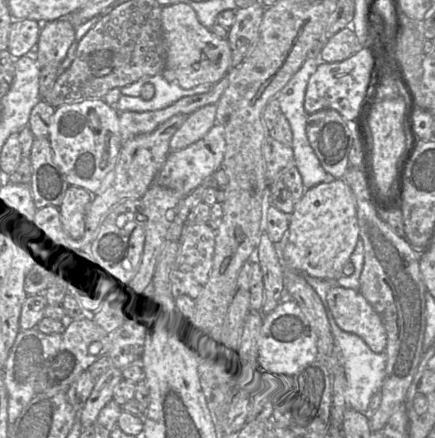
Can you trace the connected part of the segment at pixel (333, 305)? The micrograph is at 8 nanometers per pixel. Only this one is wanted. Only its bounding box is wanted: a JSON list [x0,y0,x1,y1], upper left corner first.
[327,286,387,353]

